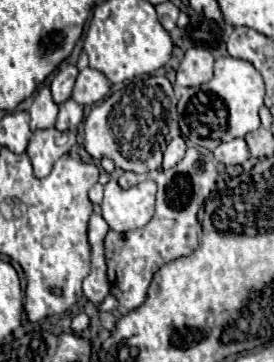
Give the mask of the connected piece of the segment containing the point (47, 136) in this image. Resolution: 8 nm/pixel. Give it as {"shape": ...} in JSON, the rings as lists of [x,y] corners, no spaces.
{"shape":[[[56,128],[36,130],[26,150],[34,168],[34,176],[44,178],[46,174],[50,174],[54,162],[64,156],[74,144],[76,136],[72,132],[58,132]]]}

